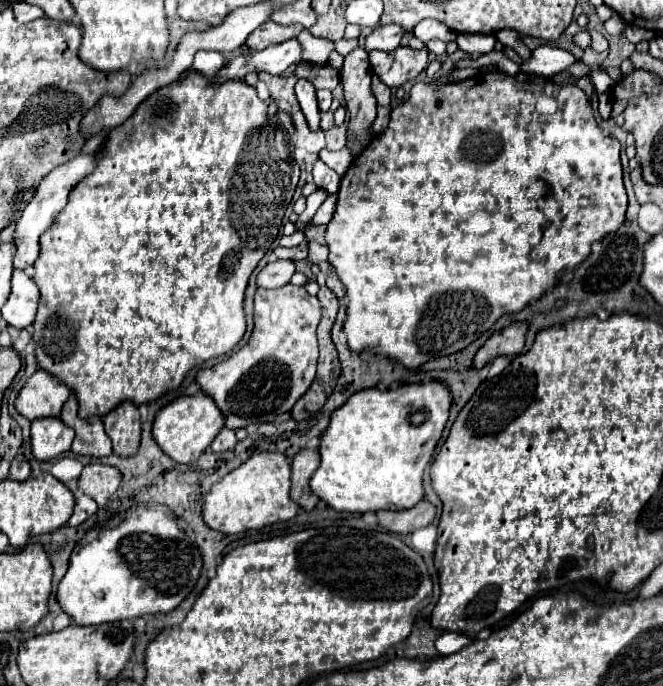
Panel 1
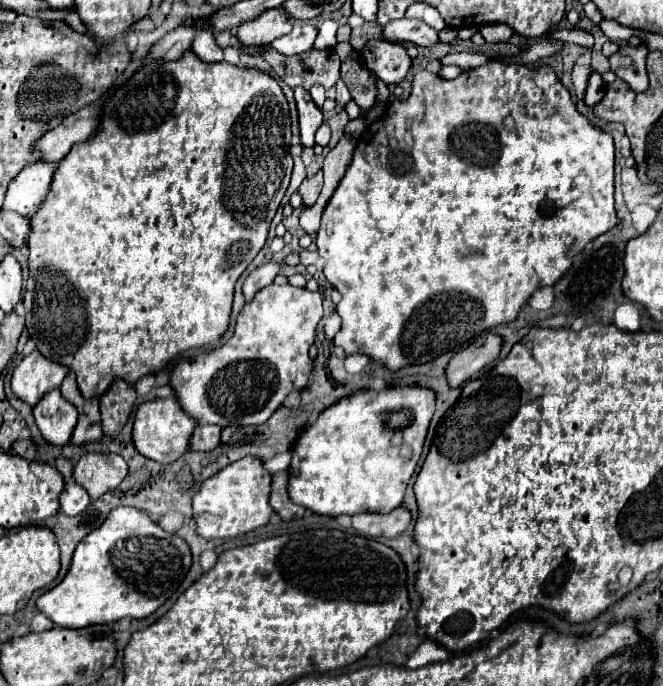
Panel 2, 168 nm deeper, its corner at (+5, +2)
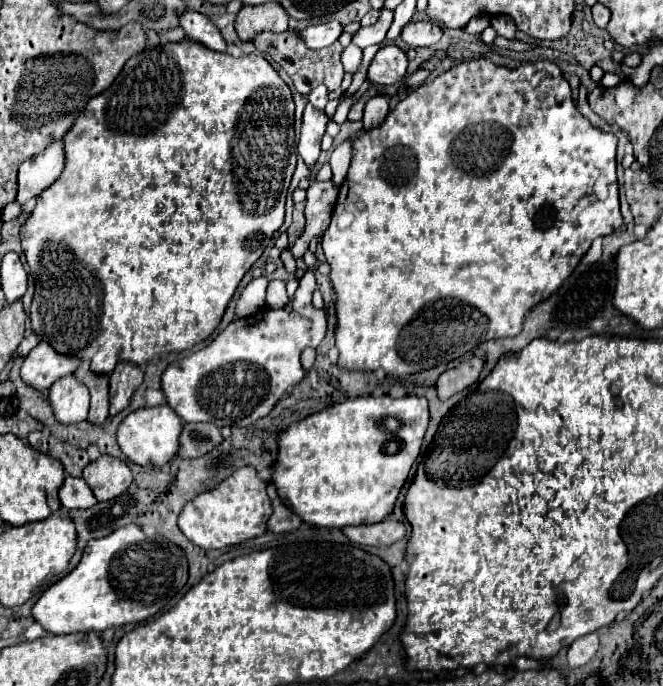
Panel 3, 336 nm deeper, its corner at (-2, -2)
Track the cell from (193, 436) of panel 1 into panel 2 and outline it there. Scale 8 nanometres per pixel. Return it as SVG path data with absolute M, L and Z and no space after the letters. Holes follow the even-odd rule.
M174 396L162 398L162 400L156 398L156 400L150 400L150 402L144 402L138 406L136 416L134 416L134 426L132 426L132 444L142 456L146 456L154 462L170 464L188 450L190 432L192 432L194 424L196 424L196 420L180 408L180 404Z

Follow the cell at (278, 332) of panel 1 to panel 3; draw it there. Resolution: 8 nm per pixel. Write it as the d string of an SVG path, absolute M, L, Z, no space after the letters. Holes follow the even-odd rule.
M307 270L299 280L295 298L291 298L283 308L261 308L261 312L237 318L231 322L211 344L203 350L197 350L177 362L173 362L161 376L161 386L167 396L167 404L181 416L185 422L213 422L219 428L233 426L251 426L257 420L265 418L275 404L289 394L289 390L299 384L307 372L301 366L301 352L305 348L317 348L327 332L327 312L325 308L315 308L311 304L311 294L315 290L313 270Z

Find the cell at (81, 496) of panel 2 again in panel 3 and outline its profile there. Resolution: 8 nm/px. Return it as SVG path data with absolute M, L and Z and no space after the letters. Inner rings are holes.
M67 476L61 490L59 490L59 500L63 504L63 508L67 510L85 510L91 508L93 504L97 504L97 498L93 496L93 492L89 490L87 482L83 478L71 478Z

